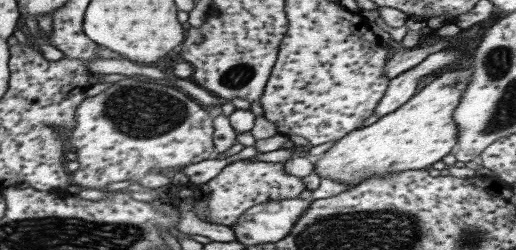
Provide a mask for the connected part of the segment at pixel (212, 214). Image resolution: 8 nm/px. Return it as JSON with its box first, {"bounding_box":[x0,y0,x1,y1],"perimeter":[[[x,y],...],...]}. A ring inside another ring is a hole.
{"bounding_box":[191,159,305,227],"perimeter":[[[240,159],[226,164],[214,178],[205,184],[208,194],[203,197],[199,194],[198,186],[191,185],[192,210],[201,221],[207,219],[209,223],[224,224],[228,227],[233,225],[235,220],[239,219],[239,215],[251,206],[267,202],[267,200],[295,198],[305,189],[301,179],[283,172],[282,163],[253,162],[248,159]]]}

